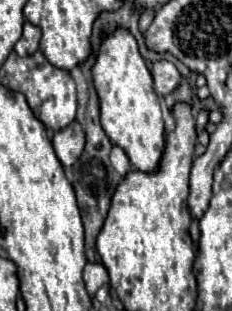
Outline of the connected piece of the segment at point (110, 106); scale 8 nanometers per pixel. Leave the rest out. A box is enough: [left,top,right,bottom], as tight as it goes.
[93,30,165,172]

